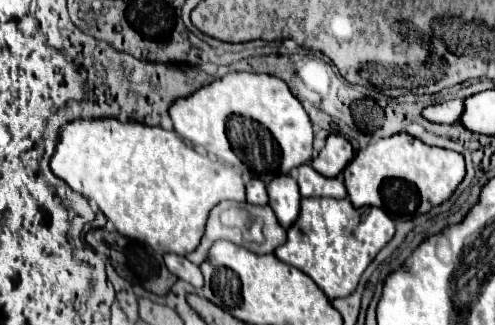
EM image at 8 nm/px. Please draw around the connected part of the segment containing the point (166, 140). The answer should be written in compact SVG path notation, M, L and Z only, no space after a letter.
M118 118L76 120L60 128L58 144L50 160L52 172L62 178L78 194L96 200L104 216L114 228L128 238L150 244L156 252L192 252L202 238L208 212L222 200L244 202L246 174L238 166L226 164L217 156L207 154L202 146L192 146L174 130L146 126L140 122L120 122Z

